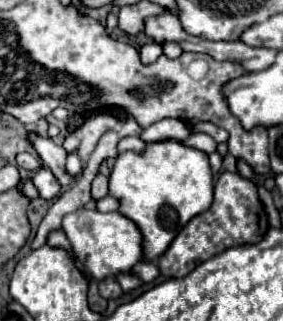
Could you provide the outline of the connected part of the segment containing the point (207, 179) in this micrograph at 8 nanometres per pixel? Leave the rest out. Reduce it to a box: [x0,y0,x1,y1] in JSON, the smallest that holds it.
[109,141,213,261]

